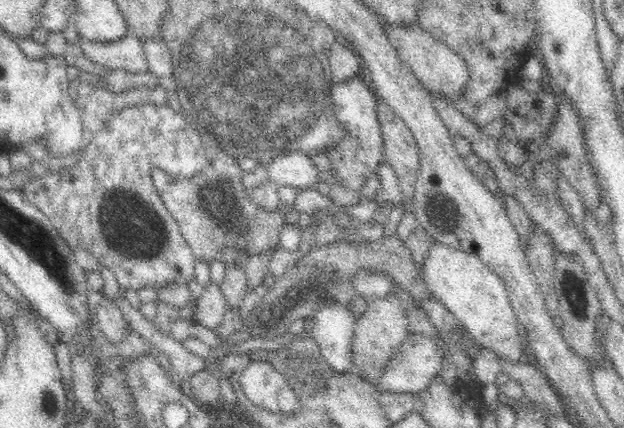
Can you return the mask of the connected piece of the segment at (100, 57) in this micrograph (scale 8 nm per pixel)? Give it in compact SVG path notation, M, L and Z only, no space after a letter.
M78 35L74 42L82 54L94 65L110 66L113 70L124 70L129 73L146 73L139 39L136 35L125 35L116 42L94 42Z

